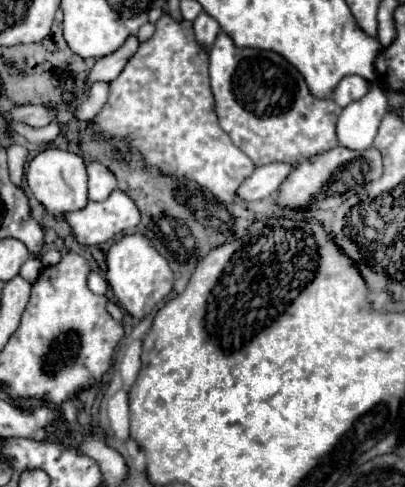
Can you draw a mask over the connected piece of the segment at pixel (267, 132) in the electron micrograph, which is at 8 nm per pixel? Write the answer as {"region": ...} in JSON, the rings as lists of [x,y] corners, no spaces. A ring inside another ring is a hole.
{"region":[[[219,32],[213,48],[209,50],[209,74],[215,96],[215,112],[219,116],[221,128],[231,136],[235,146],[255,160],[255,166],[265,166],[271,162],[299,164],[311,156],[331,150],[337,144],[335,122],[341,114],[341,108],[331,98],[313,96],[301,72],[277,52],[239,48],[227,32]]]}

